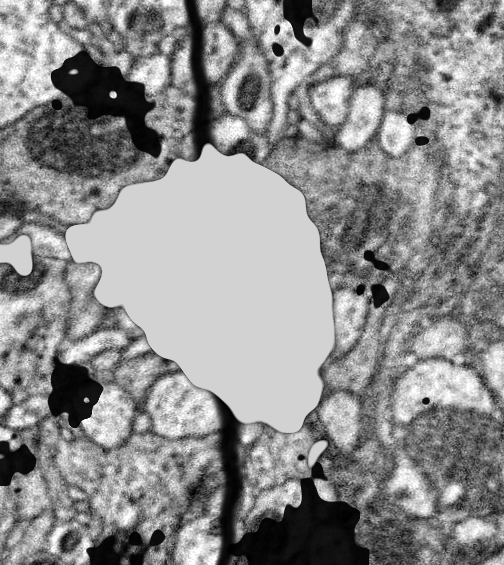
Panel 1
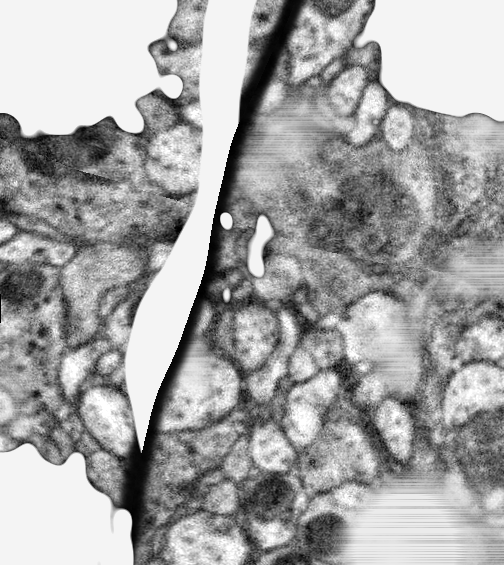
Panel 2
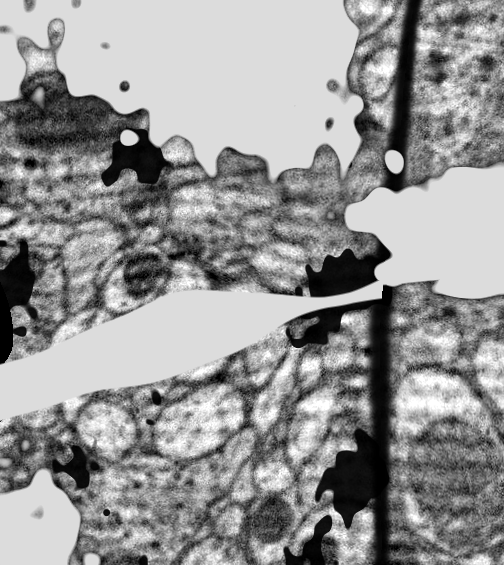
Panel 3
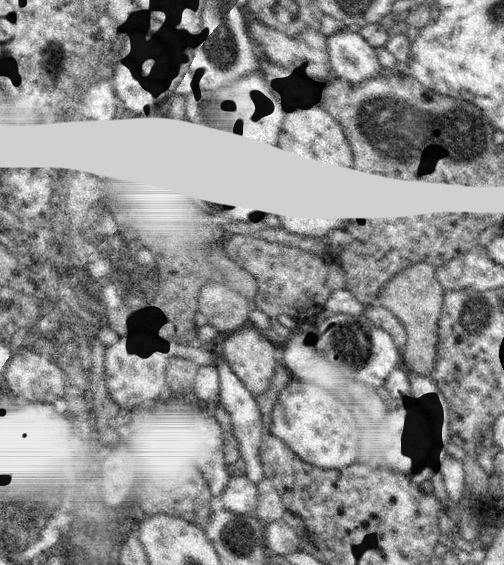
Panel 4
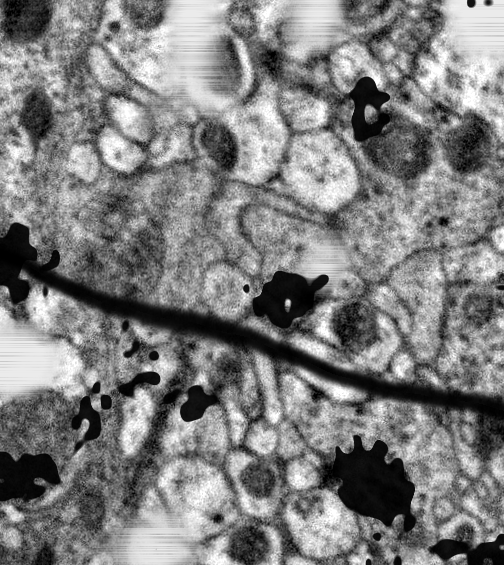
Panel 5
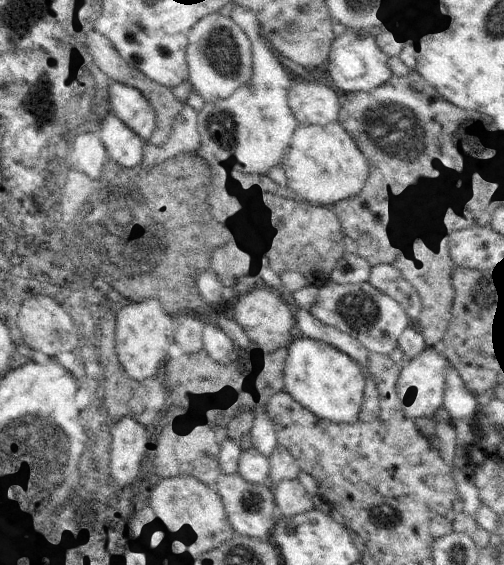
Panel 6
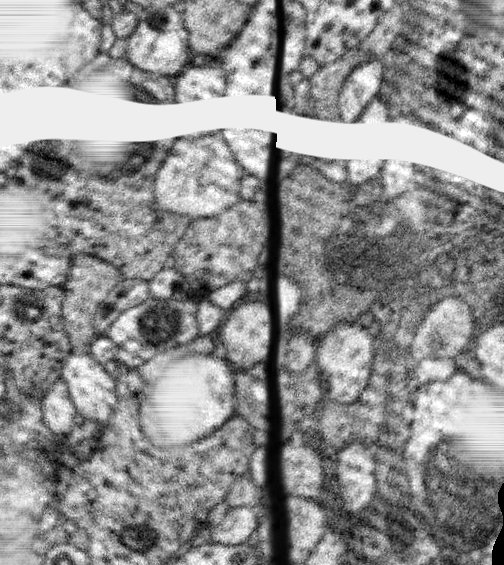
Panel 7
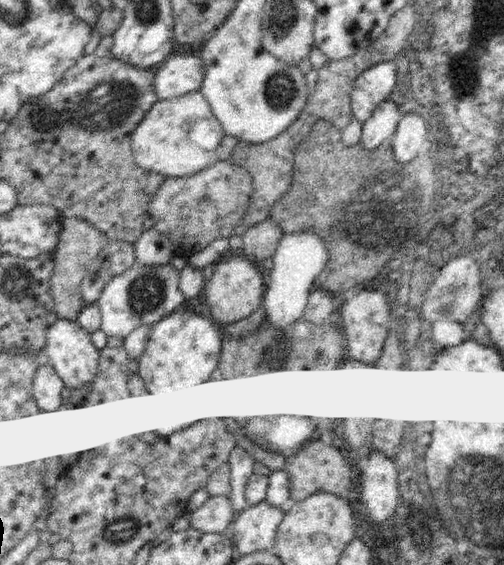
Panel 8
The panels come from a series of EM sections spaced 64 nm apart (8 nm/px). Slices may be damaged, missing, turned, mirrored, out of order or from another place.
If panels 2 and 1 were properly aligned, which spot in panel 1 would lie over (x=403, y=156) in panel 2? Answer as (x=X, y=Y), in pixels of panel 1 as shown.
(x=405, y=165)

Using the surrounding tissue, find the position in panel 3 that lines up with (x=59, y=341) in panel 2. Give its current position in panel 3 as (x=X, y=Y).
(x=59, y=310)

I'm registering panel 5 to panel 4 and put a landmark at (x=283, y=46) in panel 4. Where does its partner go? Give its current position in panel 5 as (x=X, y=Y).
(x=289, y=68)

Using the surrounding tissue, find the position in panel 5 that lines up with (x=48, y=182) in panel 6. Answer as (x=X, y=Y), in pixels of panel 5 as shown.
(x=43, y=197)

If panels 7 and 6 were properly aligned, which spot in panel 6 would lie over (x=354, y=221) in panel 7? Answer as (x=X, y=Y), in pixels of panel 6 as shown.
(x=134, y=209)

